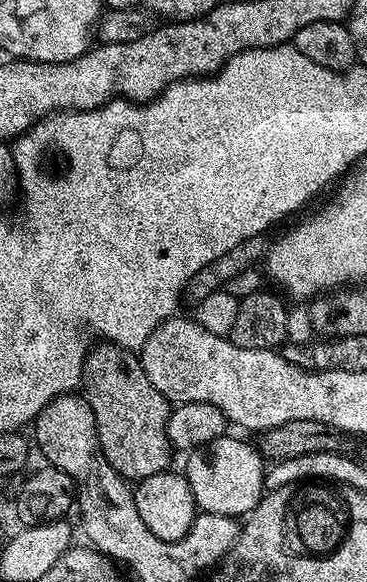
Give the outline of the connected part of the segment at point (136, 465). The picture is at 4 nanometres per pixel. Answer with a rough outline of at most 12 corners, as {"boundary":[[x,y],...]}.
{"boundary":[[91,346],[84,398],[123,479],[171,466],[172,404],[135,352]]}

